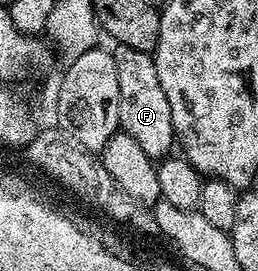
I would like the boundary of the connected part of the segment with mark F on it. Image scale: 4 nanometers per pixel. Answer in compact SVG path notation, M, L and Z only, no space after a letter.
M124 47L113 53L115 72L119 75L119 119L120 132L131 135L154 159L164 159L174 152L175 138L171 123L171 107L167 104L167 94L159 84L159 71L155 71L152 56L143 51Z

